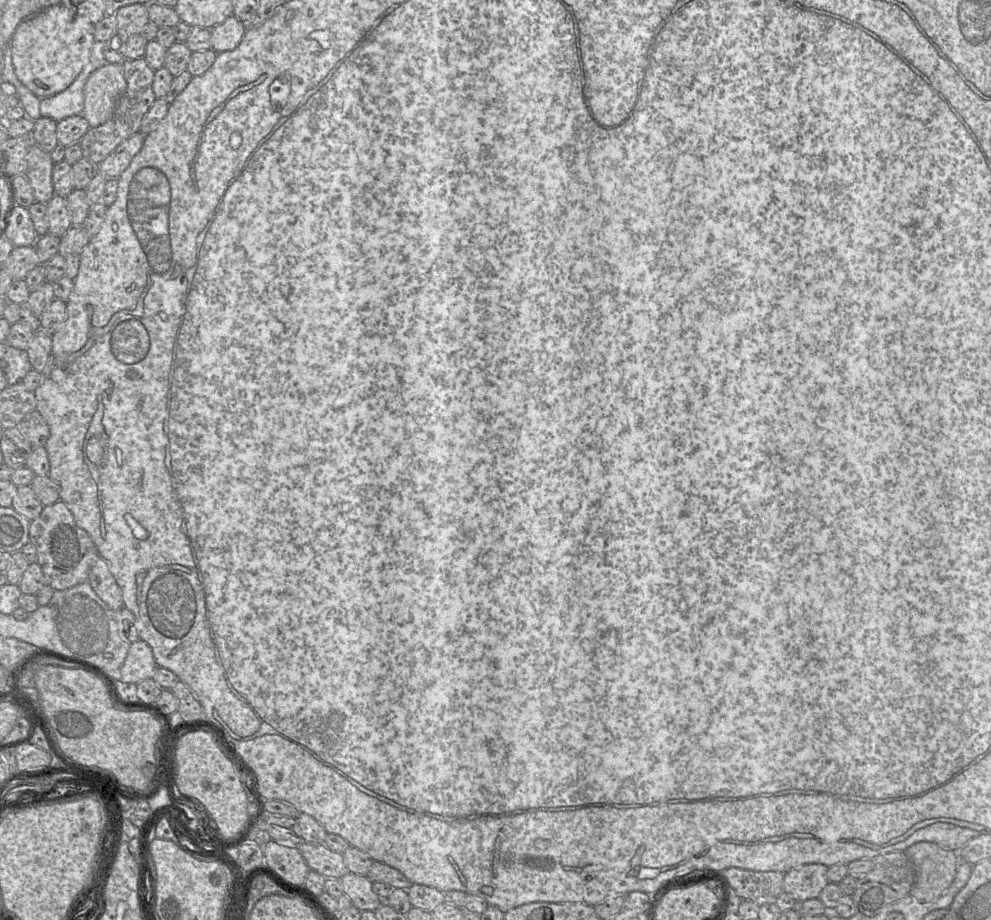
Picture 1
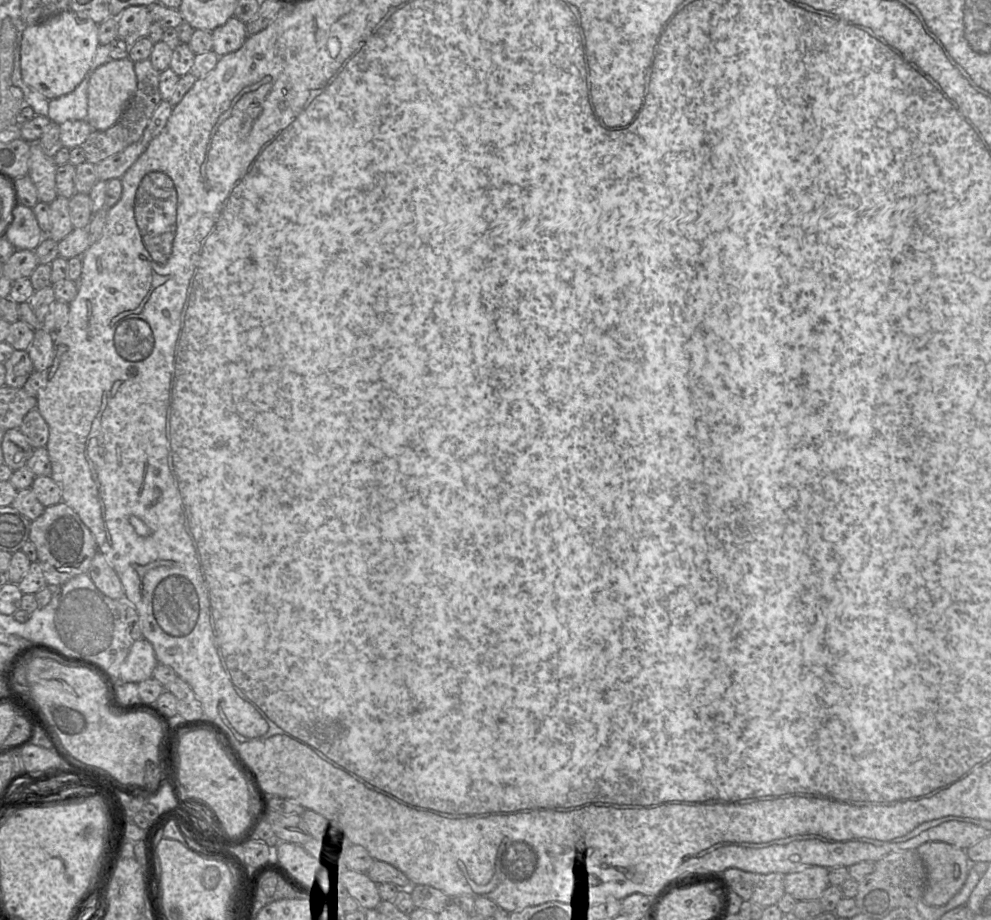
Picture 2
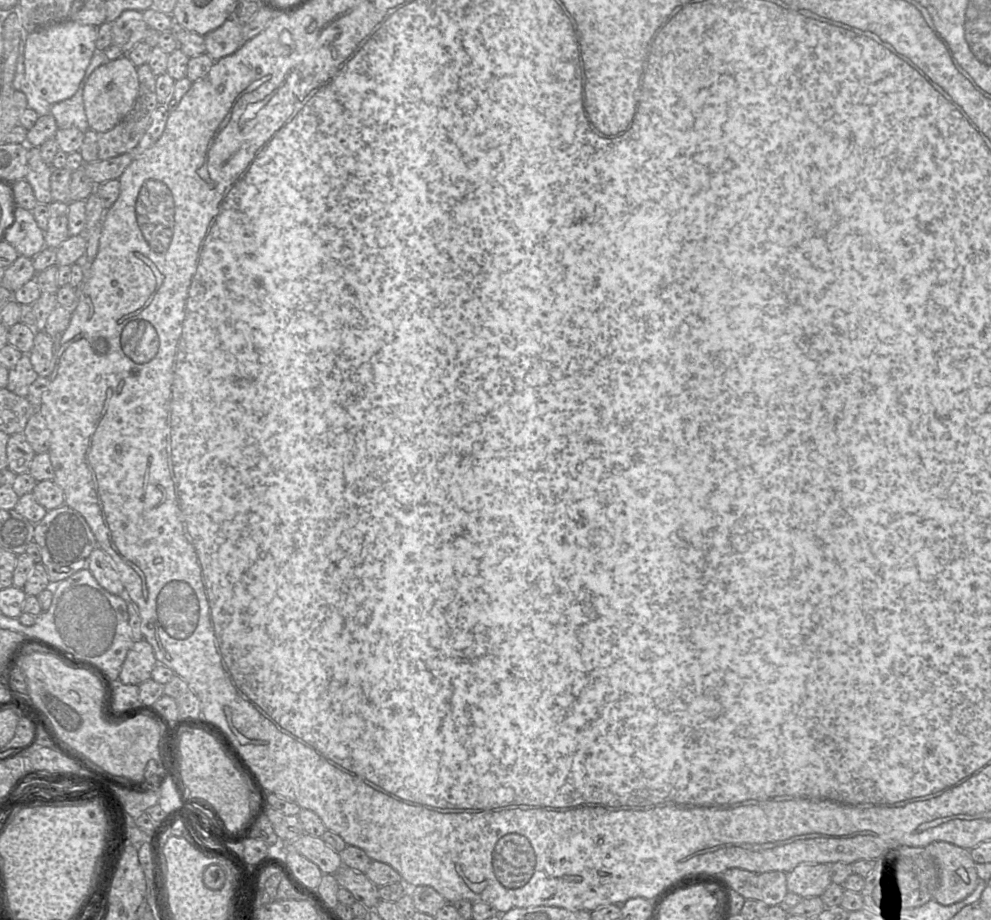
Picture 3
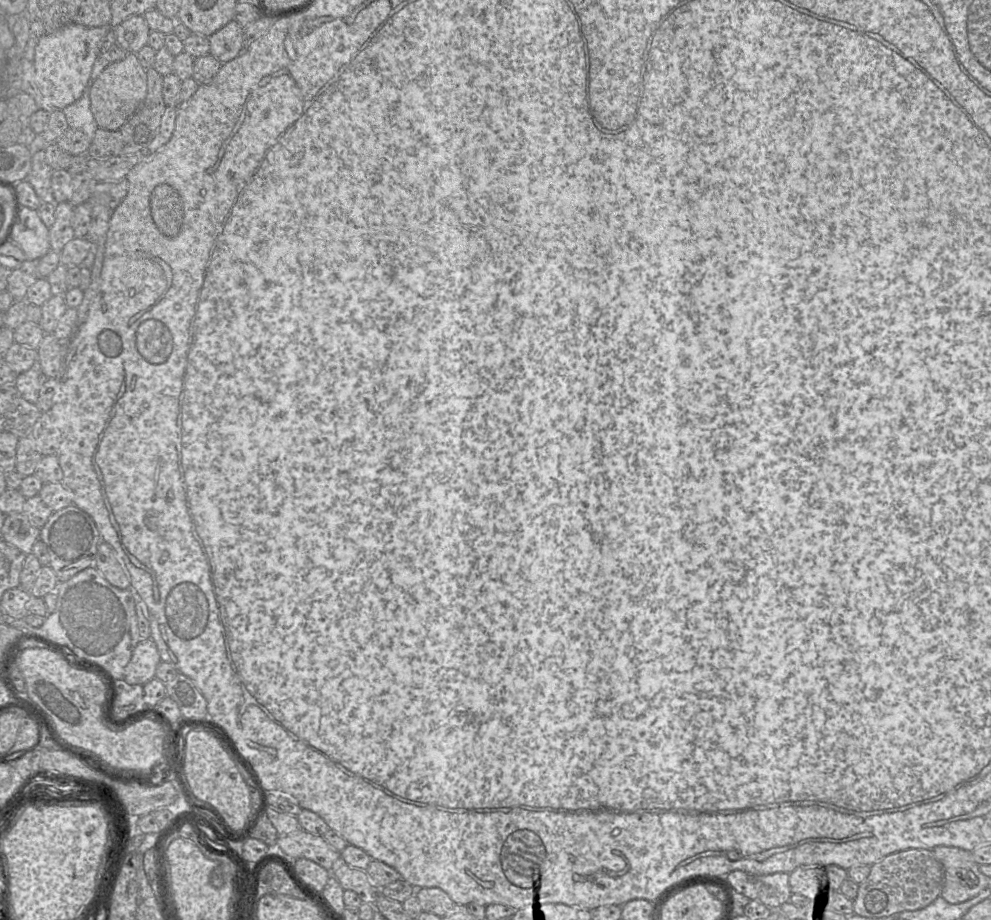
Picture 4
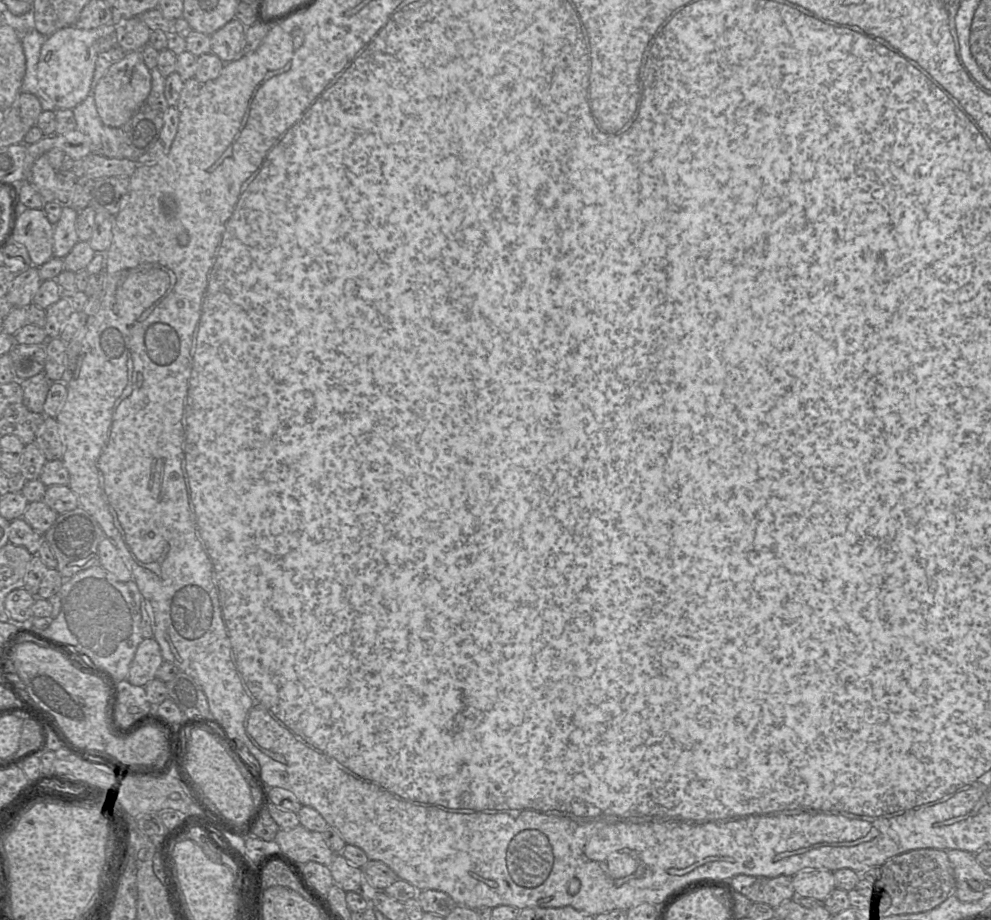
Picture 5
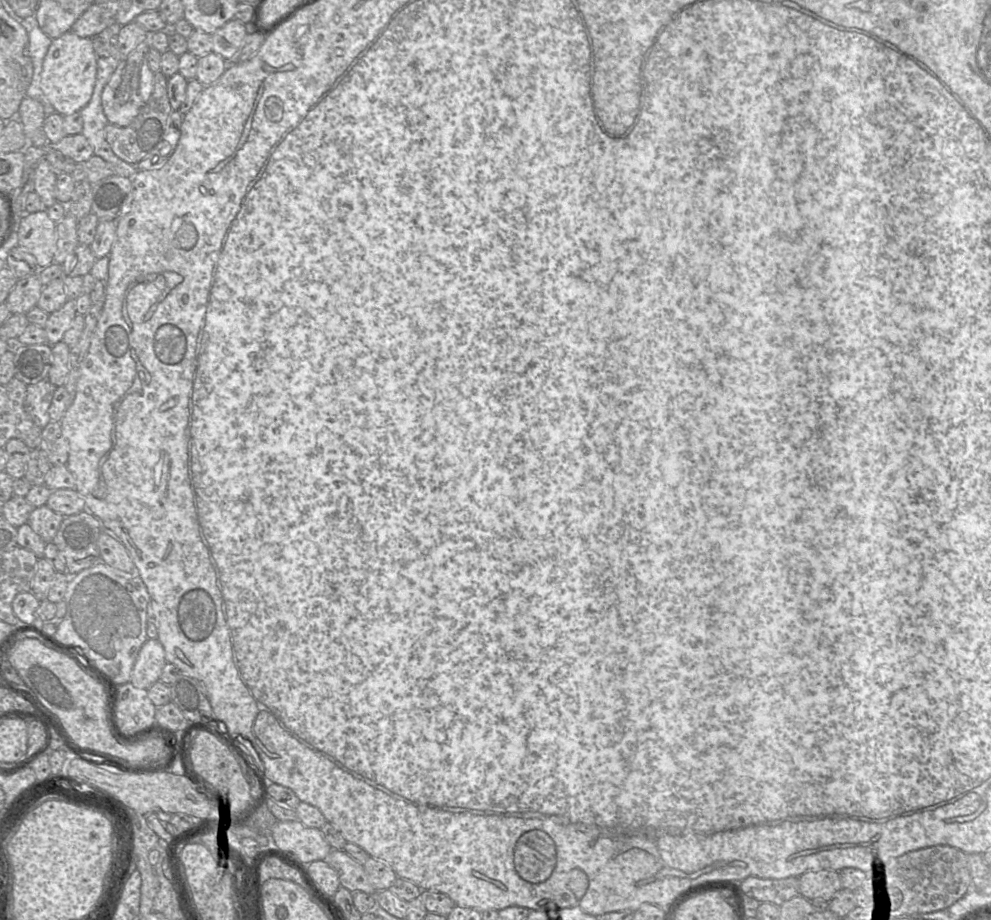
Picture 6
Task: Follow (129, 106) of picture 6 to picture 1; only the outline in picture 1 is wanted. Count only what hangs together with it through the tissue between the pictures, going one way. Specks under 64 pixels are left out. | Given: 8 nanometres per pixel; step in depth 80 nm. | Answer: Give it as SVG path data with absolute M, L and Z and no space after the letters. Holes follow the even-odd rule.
M105 63L92 72L84 87L82 113L90 127L99 126L113 116L126 87L122 63Z

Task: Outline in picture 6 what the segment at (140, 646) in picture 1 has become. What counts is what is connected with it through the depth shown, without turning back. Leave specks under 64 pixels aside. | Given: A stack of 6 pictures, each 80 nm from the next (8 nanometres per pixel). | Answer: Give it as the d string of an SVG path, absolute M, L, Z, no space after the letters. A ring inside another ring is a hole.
M148 639L138 653L130 682L137 688L148 690L160 681L166 663L165 650L161 642L158 639Z

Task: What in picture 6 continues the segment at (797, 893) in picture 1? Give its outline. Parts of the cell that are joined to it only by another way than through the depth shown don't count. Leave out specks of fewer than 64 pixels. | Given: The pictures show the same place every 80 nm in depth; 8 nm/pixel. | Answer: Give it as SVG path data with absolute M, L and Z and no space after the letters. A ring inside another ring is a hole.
M839 871L806 872L799 879L799 895L808 900L830 901L842 889Z

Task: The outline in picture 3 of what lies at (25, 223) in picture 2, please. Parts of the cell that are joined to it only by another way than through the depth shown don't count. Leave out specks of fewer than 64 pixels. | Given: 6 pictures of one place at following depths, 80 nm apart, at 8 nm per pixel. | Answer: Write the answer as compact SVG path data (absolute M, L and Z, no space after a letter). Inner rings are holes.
M21 207L16 212L16 220L7 233L6 241L19 255L34 258L46 246L44 231L37 225L31 211Z

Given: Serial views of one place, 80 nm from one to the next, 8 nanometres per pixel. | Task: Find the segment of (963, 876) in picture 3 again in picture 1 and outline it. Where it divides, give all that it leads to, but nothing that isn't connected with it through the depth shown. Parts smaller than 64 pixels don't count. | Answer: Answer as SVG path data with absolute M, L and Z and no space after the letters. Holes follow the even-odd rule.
M928 841L915 843L905 852L915 871L910 895L920 902L937 900L955 878L958 852Z

